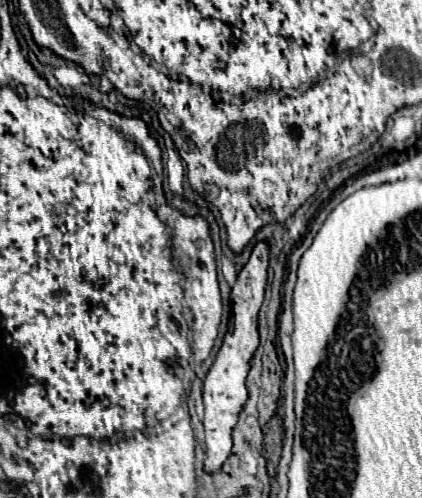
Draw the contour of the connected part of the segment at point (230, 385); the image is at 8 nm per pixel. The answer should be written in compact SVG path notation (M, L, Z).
M257 241L251 251L249 261L239 271L237 281L231 289L231 321L229 331L223 339L223 347L219 349L213 367L207 373L205 387L203 387L203 427L205 427L205 443L207 443L207 457L205 457L205 471L217 471L231 451L231 429L237 423L237 415L245 405L247 389L245 377L249 371L249 361L259 345L257 333L257 313L263 303L265 285L267 285L267 261L269 261L269 245L267 241Z

